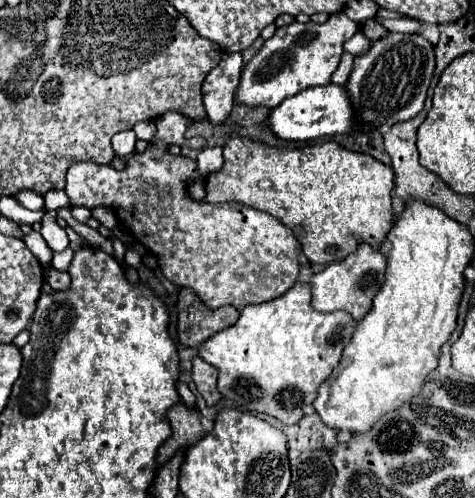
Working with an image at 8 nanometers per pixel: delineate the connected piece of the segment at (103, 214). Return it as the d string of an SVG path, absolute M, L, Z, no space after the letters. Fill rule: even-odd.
M94 209L94 211L92 211L92 217L98 219L100 225L108 227L110 231L114 231L114 227L116 227L116 217L114 217L114 213L110 213L108 209Z

